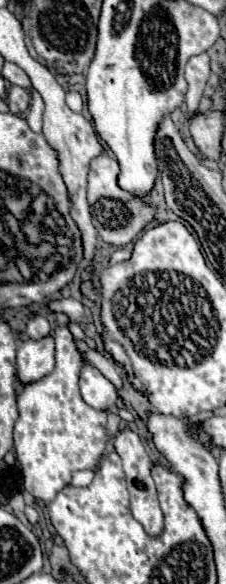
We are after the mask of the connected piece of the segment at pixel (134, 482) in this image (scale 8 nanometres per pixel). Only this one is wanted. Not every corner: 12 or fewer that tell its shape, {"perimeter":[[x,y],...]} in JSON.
{"perimeter":[[139,436],[113,440],[123,460],[131,512],[157,536],[163,528],[151,458]]}

